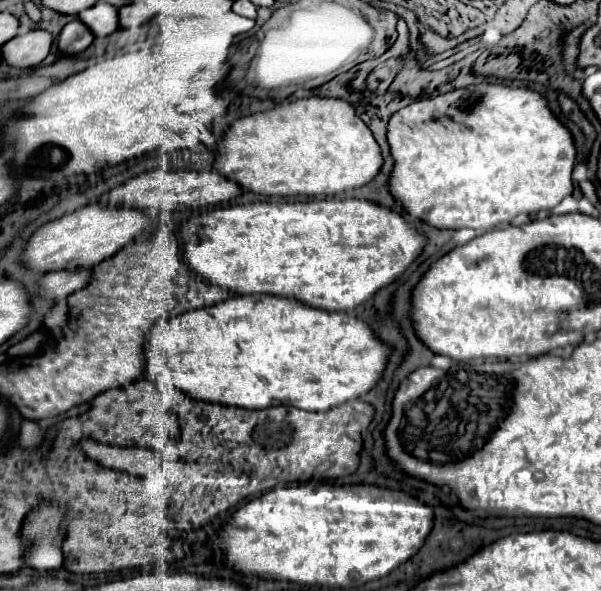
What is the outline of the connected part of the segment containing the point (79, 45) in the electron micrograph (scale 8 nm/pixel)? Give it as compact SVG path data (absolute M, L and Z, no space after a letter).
M73 20L65 24L65 28L61 30L57 38L57 48L63 54L75 56L75 54L81 54L87 46L91 46L91 42L93 42L93 34L89 32L89 28L85 28L81 20Z

